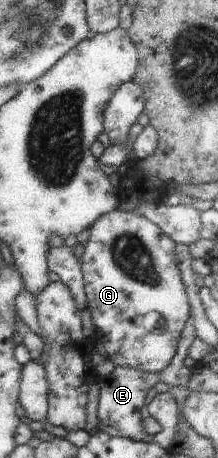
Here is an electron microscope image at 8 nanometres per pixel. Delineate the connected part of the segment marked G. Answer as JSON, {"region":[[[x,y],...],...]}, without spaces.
{"region":[[[110,211],[104,216],[101,216],[91,226],[91,234],[88,242],[84,246],[84,254],[82,256],[81,271],[83,274],[83,283],[85,286],[85,295],[87,298],[87,309],[90,310],[92,322],[96,328],[96,339],[99,345],[99,356],[109,358],[115,365],[121,367],[130,367],[131,369],[138,369],[139,371],[148,371],[149,373],[157,373],[162,369],[165,369],[172,360],[174,353],[177,349],[179,334],[185,327],[186,321],[190,318],[190,303],[186,296],[184,283],[181,279],[181,274],[176,264],[176,245],[169,236],[166,236],[154,224],[150,222],[146,217],[142,215],[135,215],[128,211]]]}

